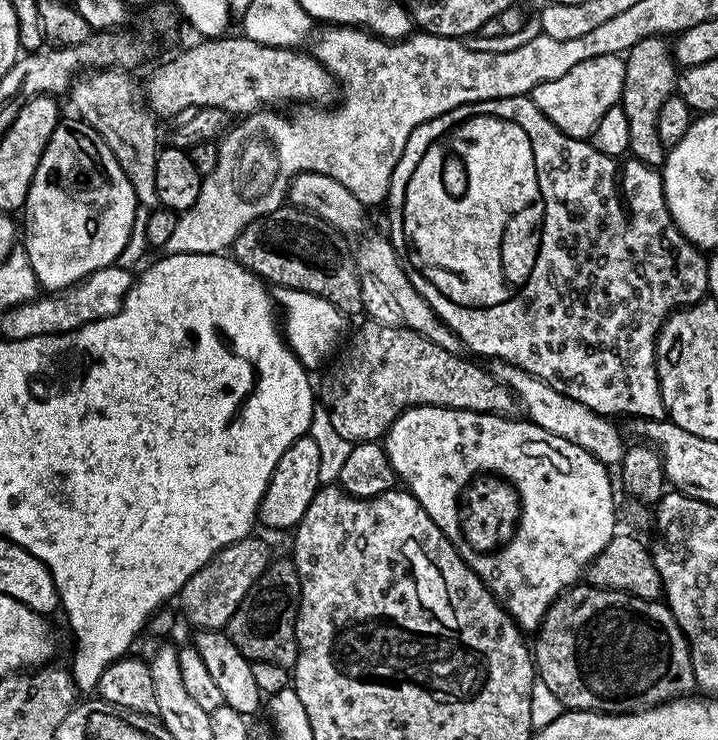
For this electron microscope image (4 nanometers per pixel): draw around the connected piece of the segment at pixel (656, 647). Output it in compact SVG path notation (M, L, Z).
M573 586L567 592L562 593L560 597L546 610L544 620L541 622L534 639L534 663L538 673L538 679L546 683L551 693L558 698L563 707L568 710L578 712L638 712L645 708L652 708L656 704L664 704L667 700L683 698L696 688L696 679L694 678L694 666L690 658L688 649L688 640L682 634L674 614L668 608L667 603L660 600L643 600L637 596L631 596L625 592L615 592L609 588L594 588L591 586Z

